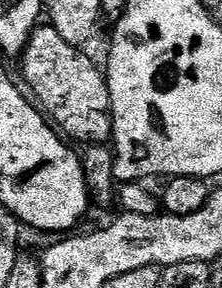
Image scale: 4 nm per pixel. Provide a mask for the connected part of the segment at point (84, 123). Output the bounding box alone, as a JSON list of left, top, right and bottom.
[22,24,112,144]

